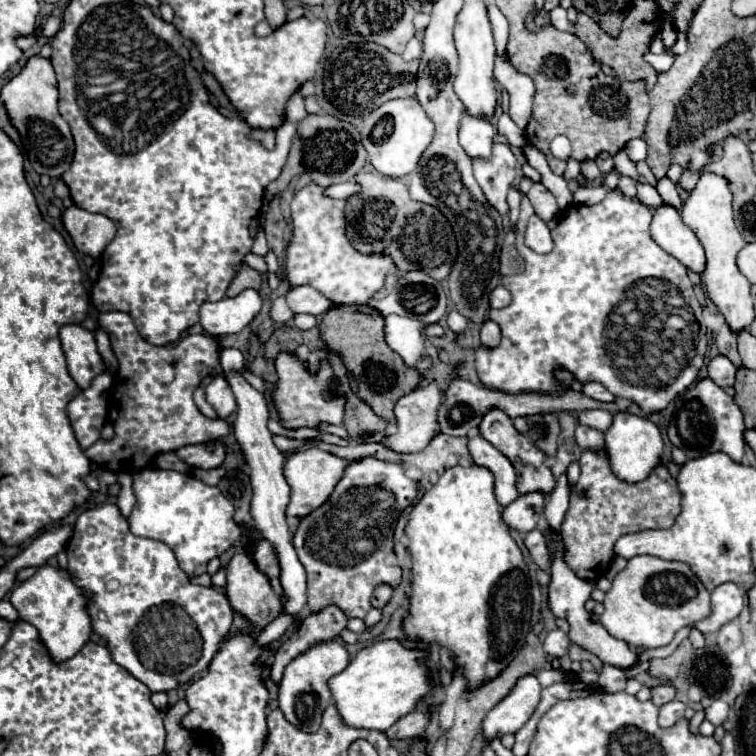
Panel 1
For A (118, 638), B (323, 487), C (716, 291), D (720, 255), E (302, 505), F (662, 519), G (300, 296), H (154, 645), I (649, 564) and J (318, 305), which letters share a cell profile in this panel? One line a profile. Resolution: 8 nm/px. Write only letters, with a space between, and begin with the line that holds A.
A H
B E
C D
F
G J
I

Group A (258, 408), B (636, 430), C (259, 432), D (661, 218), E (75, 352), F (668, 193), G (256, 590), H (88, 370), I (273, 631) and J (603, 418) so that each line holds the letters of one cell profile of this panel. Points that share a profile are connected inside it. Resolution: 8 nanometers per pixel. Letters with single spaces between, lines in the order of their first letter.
A C
B
D
E H
F
G
I
J

